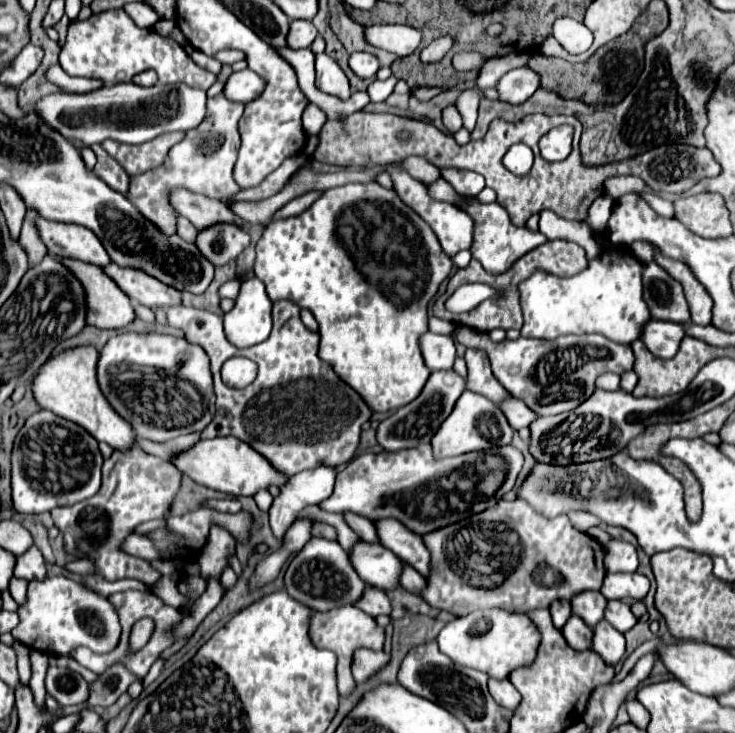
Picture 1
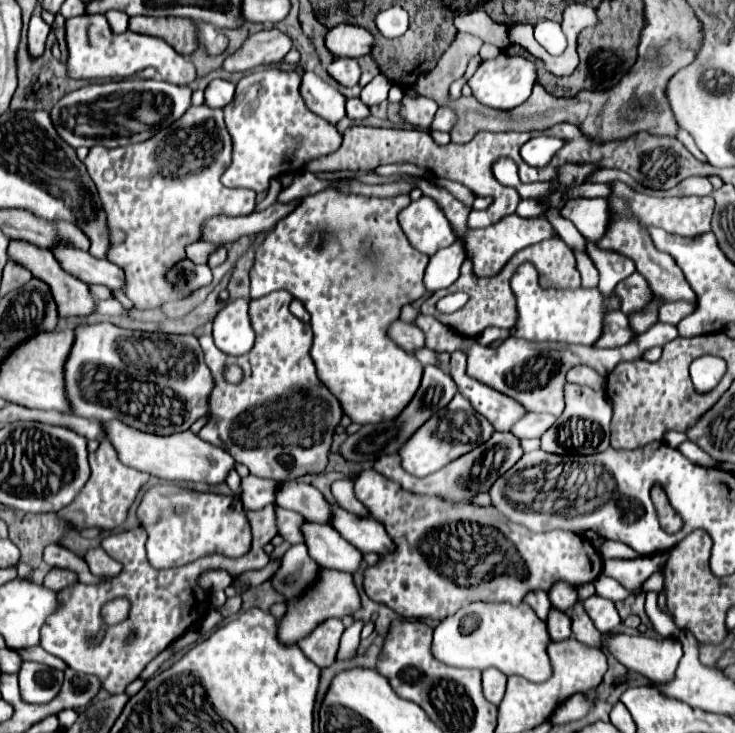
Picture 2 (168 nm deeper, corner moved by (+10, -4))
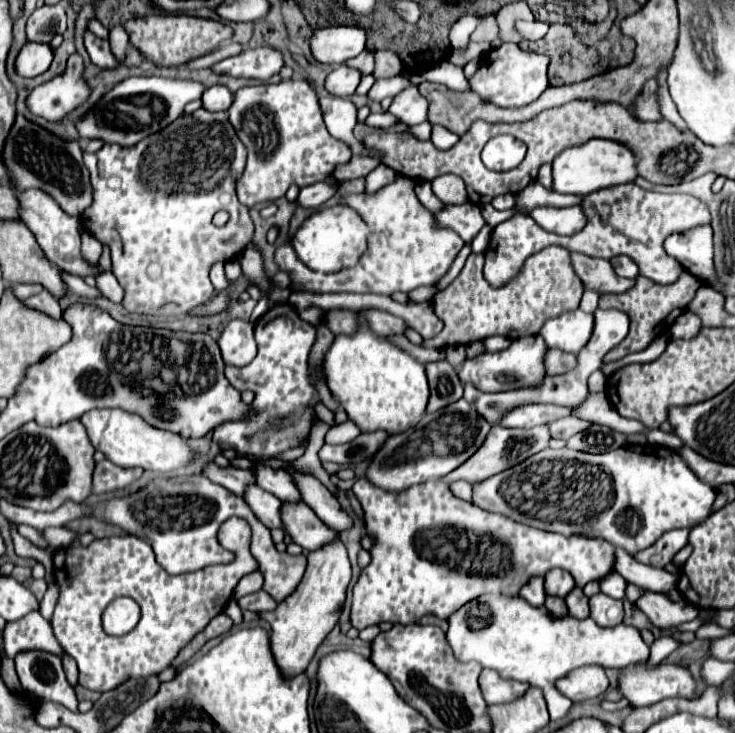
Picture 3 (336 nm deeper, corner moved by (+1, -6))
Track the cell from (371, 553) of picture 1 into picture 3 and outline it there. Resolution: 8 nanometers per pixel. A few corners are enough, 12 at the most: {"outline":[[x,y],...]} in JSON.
{"outline":[[283,503],[291,539],[317,551],[339,539],[305,503]]}

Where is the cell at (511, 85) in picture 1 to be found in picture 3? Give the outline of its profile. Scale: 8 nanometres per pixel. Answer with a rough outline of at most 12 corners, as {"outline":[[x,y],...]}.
{"outline":[[503,43],[483,55],[471,89],[525,107],[547,87],[547,55]]}

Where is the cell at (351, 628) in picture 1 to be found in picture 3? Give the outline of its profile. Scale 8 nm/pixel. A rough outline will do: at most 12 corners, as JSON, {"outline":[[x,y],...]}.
{"outline":[[265,591],[245,595],[239,601],[241,609],[255,613],[273,611],[275,599]]}

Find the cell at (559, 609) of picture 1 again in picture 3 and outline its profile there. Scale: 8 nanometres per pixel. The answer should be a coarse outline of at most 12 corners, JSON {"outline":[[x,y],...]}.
{"outline":[[531,579],[519,595],[533,607],[543,607],[547,597],[543,579]]}

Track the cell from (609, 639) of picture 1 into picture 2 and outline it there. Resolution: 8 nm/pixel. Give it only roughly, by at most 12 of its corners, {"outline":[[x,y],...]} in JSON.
{"outline":[[582,603],[570,609],[572,635],[590,647],[600,647],[600,631]]}

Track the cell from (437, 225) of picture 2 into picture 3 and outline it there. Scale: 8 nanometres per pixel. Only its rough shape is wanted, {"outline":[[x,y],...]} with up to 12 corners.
{"outline":[[473,203],[445,205],[433,217],[469,243],[485,225]]}

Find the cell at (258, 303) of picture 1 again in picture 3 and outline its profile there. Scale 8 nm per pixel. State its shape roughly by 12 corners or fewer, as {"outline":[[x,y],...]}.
{"outline":[[231,319],[219,337],[225,363],[257,355],[253,323]]}

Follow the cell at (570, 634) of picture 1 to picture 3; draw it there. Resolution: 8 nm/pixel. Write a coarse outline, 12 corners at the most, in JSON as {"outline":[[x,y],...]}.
{"outline":[[547,597],[545,607],[553,617],[567,617],[565,599]]}

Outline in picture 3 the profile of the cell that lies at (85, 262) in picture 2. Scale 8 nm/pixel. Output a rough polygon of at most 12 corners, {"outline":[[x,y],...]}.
{"outline":[[39,189],[17,193],[21,221],[65,273],[97,277],[81,219]]}

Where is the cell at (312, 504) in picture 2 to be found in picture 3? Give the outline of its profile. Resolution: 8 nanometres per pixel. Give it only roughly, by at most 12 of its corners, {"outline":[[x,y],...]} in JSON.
{"outline":[[257,467],[257,485],[283,503],[301,503],[301,491],[283,469]]}

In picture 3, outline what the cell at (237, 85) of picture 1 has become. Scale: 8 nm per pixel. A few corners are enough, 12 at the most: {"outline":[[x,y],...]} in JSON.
{"outline":[[225,85],[205,89],[201,99],[207,111],[227,111],[233,93]]}

